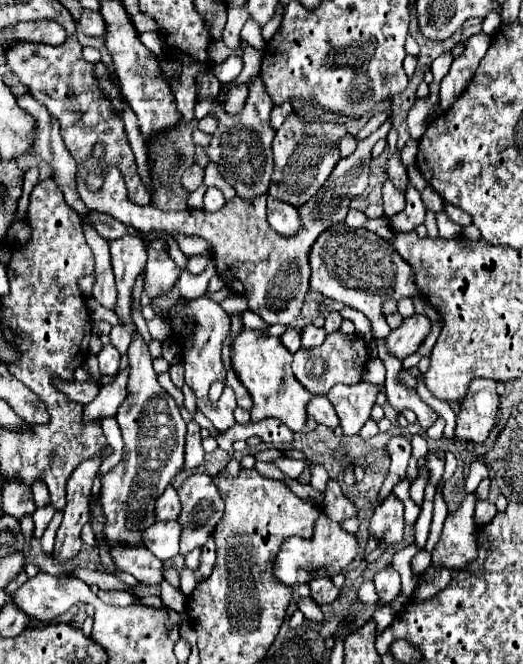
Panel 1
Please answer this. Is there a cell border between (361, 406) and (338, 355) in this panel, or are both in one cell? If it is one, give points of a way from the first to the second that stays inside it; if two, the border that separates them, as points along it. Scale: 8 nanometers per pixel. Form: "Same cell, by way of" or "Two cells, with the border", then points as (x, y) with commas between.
Two cells, with the border (327, 396), (329, 394), (329, 391), (335, 385), (356, 385), (361, 381)

